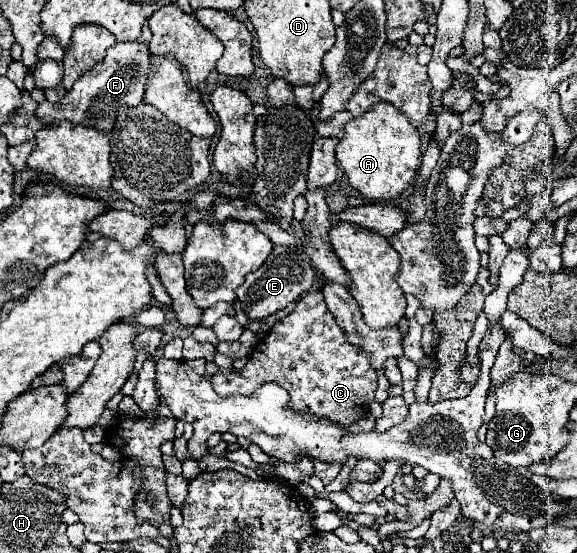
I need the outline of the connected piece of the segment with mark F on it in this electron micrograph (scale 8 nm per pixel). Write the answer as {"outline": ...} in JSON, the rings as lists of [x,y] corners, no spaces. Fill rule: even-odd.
{"outline":[[[121,42],[107,50],[107,56],[103,64],[99,64],[95,70],[89,70],[89,74],[83,74],[73,88],[63,96],[57,104],[41,102],[37,106],[37,116],[43,122],[55,122],[55,120],[67,120],[71,124],[85,124],[89,128],[101,130],[105,134],[113,132],[113,122],[117,120],[119,108],[123,106],[139,106],[145,98],[145,78],[149,72],[149,48],[145,42]]]}

